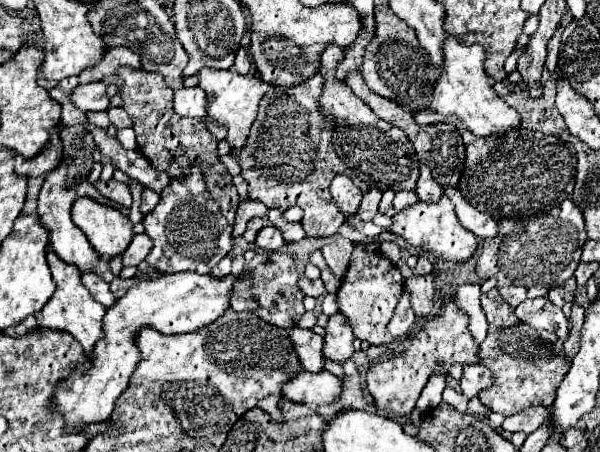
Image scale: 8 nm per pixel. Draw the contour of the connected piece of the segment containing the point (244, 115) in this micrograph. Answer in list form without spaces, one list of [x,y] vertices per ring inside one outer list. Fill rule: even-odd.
[[[202,68],[198,72],[198,86],[206,92],[206,100],[208,100],[208,118],[216,124],[226,126],[226,142],[234,148],[244,146],[244,138],[248,136],[248,130],[252,126],[252,118],[256,118],[256,110],[258,110],[258,102],[260,98],[272,90],[270,84],[262,82],[256,76],[242,76],[236,70],[212,70],[212,68]]]

